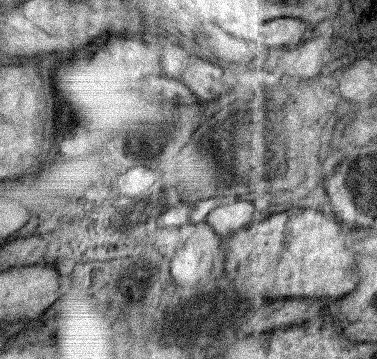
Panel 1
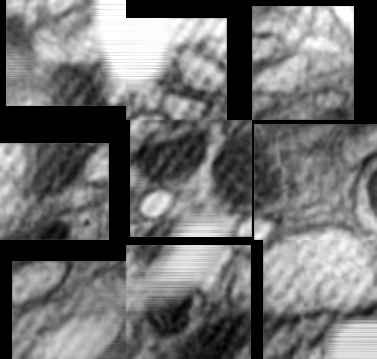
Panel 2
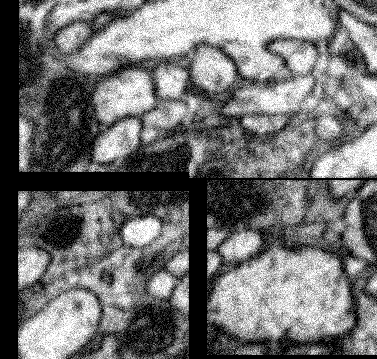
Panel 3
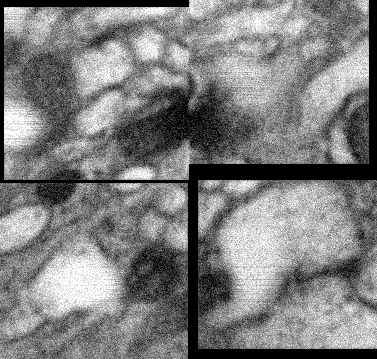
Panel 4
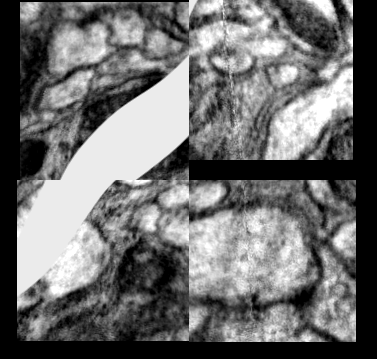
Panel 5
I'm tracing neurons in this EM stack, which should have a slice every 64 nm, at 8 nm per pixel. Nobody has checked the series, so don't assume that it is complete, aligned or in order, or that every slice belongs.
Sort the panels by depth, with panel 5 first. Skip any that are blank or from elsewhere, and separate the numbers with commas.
5, 4, 3, 2, 1

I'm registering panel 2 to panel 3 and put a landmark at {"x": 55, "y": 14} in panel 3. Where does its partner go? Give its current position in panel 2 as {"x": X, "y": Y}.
{"x": 48, "y": 4}

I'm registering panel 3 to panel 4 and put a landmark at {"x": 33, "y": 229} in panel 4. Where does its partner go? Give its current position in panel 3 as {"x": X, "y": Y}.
{"x": 34, "y": 272}

